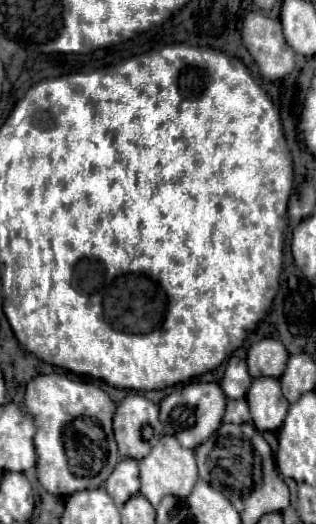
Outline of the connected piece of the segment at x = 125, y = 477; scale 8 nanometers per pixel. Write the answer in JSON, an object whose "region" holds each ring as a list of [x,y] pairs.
{"region":[[[122,459],[120,465],[112,471],[112,477],[106,481],[106,491],[114,499],[118,507],[124,505],[130,497],[134,497],[140,491],[140,473],[138,473],[138,461]]]}

